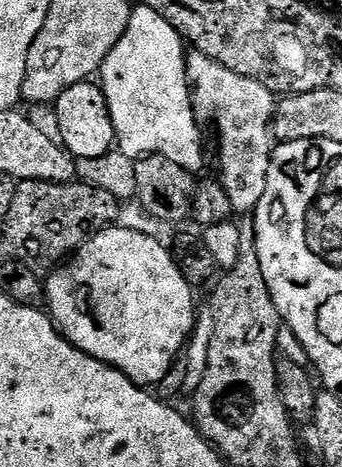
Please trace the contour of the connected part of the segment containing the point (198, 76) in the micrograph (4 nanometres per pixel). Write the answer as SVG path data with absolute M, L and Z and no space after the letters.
M191 49L187 51L187 81L191 85L191 104L195 110L196 119L204 124L212 123L219 134L219 184L229 193L232 212L247 211L253 213L265 194L265 177L269 173L273 136L271 122L275 119L277 97L265 85L253 81L249 77L241 77L233 73L233 69L225 69L225 65L217 65L205 53Z

